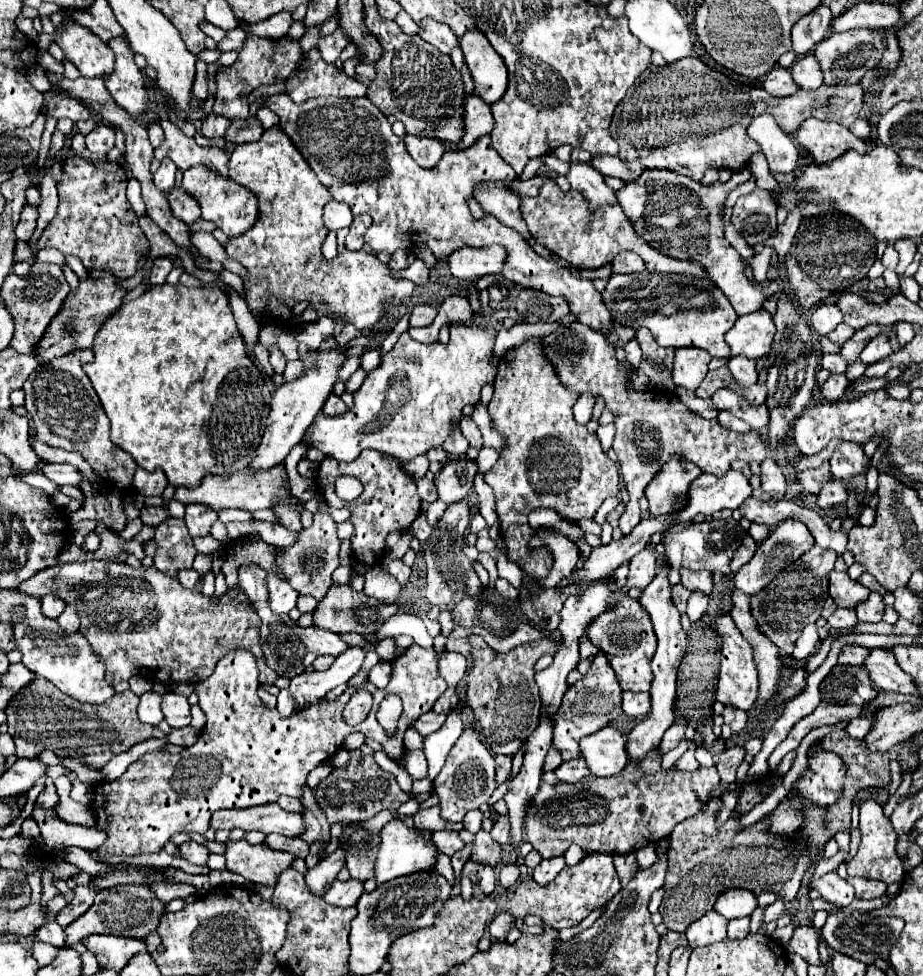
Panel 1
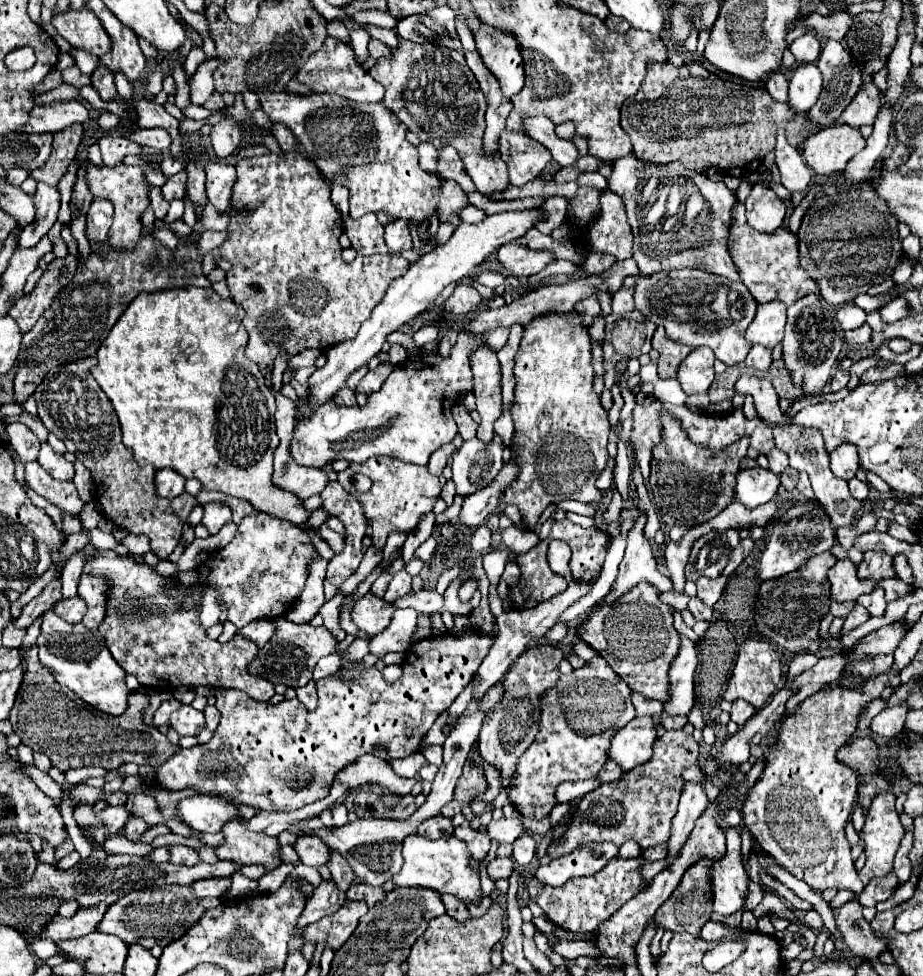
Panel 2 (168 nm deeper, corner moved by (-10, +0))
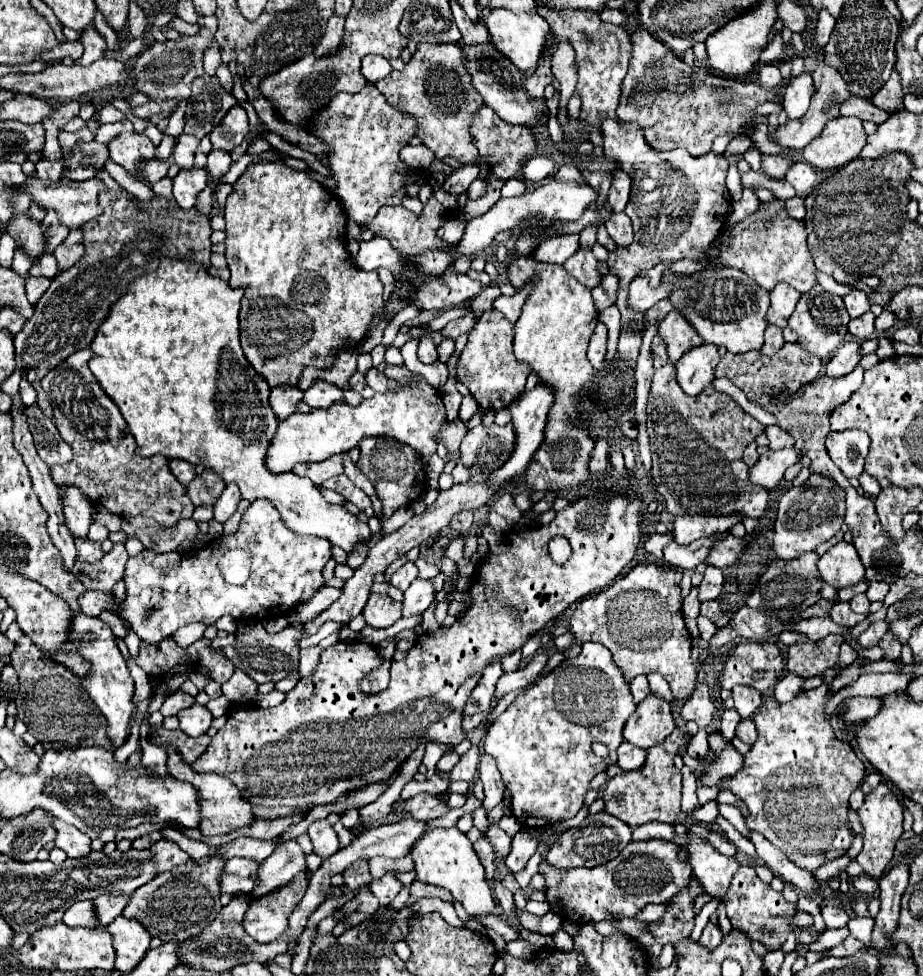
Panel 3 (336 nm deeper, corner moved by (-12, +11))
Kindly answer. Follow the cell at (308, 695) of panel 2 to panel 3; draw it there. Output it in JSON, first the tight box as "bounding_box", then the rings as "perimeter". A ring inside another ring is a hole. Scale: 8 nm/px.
{"bounding_box":[298,633,338,677],"perimeter":[[[338,633],[326,637],[324,641],[320,641],[320,645],[316,647],[308,647],[308,649],[302,649],[300,651],[300,667],[298,667],[298,673],[300,677],[306,677],[308,673],[312,673],[312,669],[316,667],[316,661],[320,657],[320,651],[324,651],[328,645],[334,645],[338,641]]]}

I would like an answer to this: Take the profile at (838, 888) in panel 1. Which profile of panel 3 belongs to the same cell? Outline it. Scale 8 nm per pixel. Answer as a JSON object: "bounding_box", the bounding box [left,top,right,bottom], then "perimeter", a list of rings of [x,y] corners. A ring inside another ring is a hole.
{"bounding_box":[720,685,866,871],"perimeter":[[[820,685],[814,691],[798,693],[788,703],[766,699],[752,717],[758,731],[756,743],[748,753],[744,753],[742,769],[720,787],[720,791],[732,791],[748,807],[748,815],[744,817],[748,829],[762,833],[778,849],[784,849],[788,859],[808,871],[814,871],[826,861],[844,855],[850,847],[854,835],[848,823],[848,797],[860,787],[866,775],[864,763],[856,757],[848,743],[836,739],[830,721],[824,719],[824,707],[828,701],[826,693],[828,685]]]}

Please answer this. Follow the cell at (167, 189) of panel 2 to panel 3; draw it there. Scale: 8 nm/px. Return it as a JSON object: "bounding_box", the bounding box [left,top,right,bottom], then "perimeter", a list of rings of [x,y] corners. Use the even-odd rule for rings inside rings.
{"bounding_box":[174,167,206,209],"perimeter":[[[200,167],[182,169],[174,177],[174,199],[182,209],[192,209],[196,205],[196,197],[206,187],[206,171]]]}

